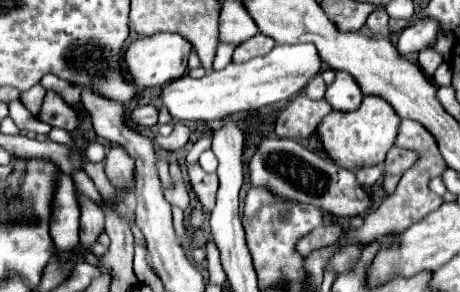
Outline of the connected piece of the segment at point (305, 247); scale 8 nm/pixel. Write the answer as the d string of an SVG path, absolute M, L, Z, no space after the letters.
M324 224L320 228L316 228L314 232L310 232L308 236L304 236L304 240L298 242L298 252L302 252L302 256L308 256L312 250L320 248L320 246L328 246L334 244L336 240L342 238L342 228L336 224Z

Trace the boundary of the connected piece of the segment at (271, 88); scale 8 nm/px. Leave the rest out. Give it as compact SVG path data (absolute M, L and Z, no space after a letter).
M294 44L294 46L274 46L272 52L260 58L252 58L244 64L228 64L220 72L208 72L204 78L194 80L182 76L162 90L162 104L168 108L172 118L182 122L196 120L222 120L226 116L258 110L264 106L278 104L298 96L312 76L322 72L322 60L314 44Z

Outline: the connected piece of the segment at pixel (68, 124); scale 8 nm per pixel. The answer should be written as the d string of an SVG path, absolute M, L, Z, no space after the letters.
M48 92L40 110L40 120L48 122L50 126L60 126L60 128L76 128L78 126L78 116L72 106L68 106L60 96L54 92Z

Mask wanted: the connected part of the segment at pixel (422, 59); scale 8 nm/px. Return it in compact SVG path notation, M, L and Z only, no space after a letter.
M424 48L420 50L420 56L418 56L418 62L420 62L420 68L432 76L436 72L436 68L444 62L444 58L434 50L434 48Z

